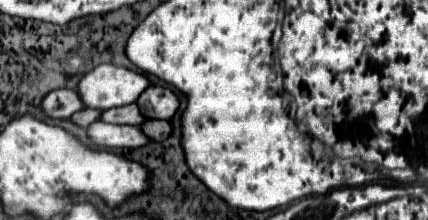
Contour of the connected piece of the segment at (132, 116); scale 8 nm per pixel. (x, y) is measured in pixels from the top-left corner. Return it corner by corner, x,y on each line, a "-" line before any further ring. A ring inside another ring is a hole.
132,103
132,105
124,105
124,107
102,111
100,121
114,123
114,125
140,125
140,123
144,123
144,117
142,117
138,105

